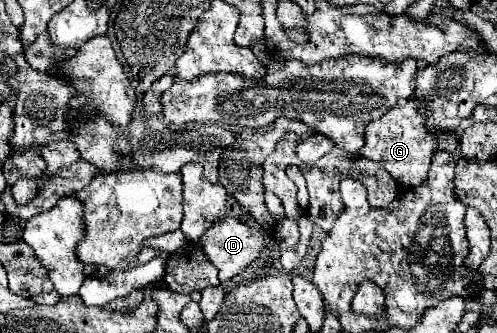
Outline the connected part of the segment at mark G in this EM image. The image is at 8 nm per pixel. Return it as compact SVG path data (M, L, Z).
M411 97L395 105L391 111L387 111L387 115L369 123L369 127L365 129L365 145L361 149L363 157L377 159L398 185L409 189L425 182L435 151L445 150L452 154L459 143L456 135L434 131L429 133L425 125L425 111L421 111L421 107L425 105L421 105L419 99Z

